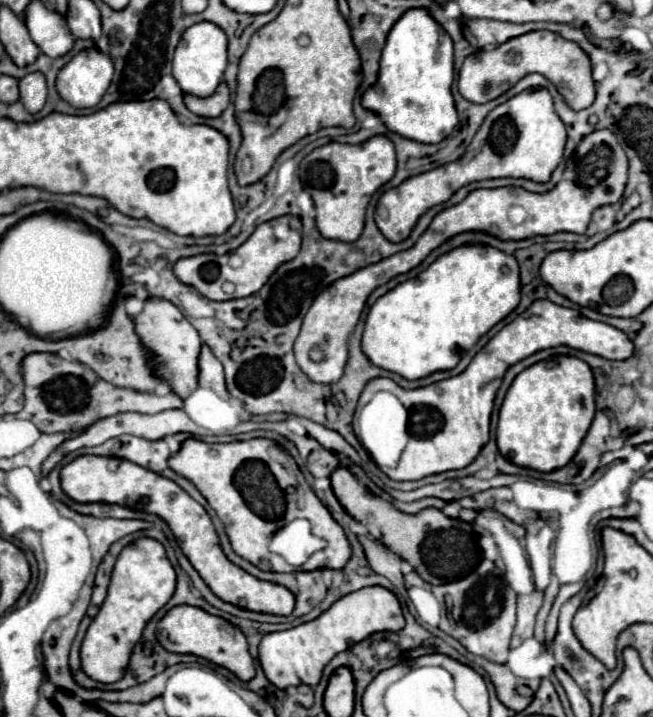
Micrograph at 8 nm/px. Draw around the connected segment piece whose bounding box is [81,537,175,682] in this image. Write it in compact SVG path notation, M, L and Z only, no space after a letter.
M141 537L125 546L115 562L111 584L99 614L81 644L83 672L97 682L117 682L123 678L133 646L141 640L145 624L169 602L175 592L175 570L167 560L165 548L157 540Z

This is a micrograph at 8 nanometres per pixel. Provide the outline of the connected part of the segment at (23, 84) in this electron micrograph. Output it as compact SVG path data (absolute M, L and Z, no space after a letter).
M33 72L33 74L27 74L25 78L21 78L19 80L19 94L21 94L21 102L27 108L27 112L37 114L47 100L45 76L41 72Z

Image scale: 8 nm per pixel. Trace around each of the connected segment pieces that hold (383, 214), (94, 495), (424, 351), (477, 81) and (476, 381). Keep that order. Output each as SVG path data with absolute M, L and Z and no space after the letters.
M545 88L525 90L487 114L461 160L413 176L397 188L387 190L379 198L375 222L387 240L403 242L429 208L449 200L459 188L471 182L485 178L527 178L533 182L547 182L563 158L563 148L565 126L555 114L549 92Z
M79 456L61 468L61 488L75 502L111 502L131 510L157 514L159 518L163 518L169 524L171 532L175 534L183 554L189 558L193 568L201 574L201 578L217 598L253 612L279 614L279 616L289 616L293 612L295 596L291 596L287 588L275 582L259 580L249 572L245 572L243 568L231 564L231 560L223 556L223 550L219 546L219 538L209 514L173 480L167 480L165 476L159 476L147 468L139 468L129 460L123 460L121 466L115 472L111 472L107 468L107 458Z
M459 246L439 256L417 278L399 284L381 296L369 310L361 339L365 356L379 368L395 372L407 380L419 380L439 370L457 366L461 350L469 350L499 320L519 304L519 264L511 254L491 246Z
M547 30L527 32L503 42L489 52L479 50L467 56L459 72L457 88L465 100L473 104L485 104L507 92L507 88L513 88L523 76L531 72L547 76L555 84L555 88L559 88L559 94L571 110L589 108L595 100L595 82L591 78L589 56L575 42L569 42L559 34Z
M535 300L511 324L501 328L475 354L471 364L459 376L415 390L403 390L389 378L373 378L365 386L357 410L361 410L373 398L375 392L387 390L393 392L401 400L401 404L409 410L409 424L411 424L409 426L411 440L401 456L399 466L393 470L383 468L383 472L391 480L403 482L403 480L421 480L425 476L441 474L447 470L459 470L471 464L489 440L489 418L493 410L493 400L507 368L539 350L555 346L569 346L595 356L603 356L607 360L627 360L633 356L635 350L633 342L615 326L589 320L581 316L577 310L557 306L551 300Z

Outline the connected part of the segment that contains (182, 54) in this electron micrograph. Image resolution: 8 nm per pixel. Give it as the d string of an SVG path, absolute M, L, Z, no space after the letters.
M199 22L199 24L193 24L191 28L187 28L185 34L181 36L181 42L179 42L179 46L175 50L175 58L173 58L173 76L179 84L179 88L185 94L211 96L211 92L215 92L215 88L219 86L225 68L227 68L225 32L211 22Z

